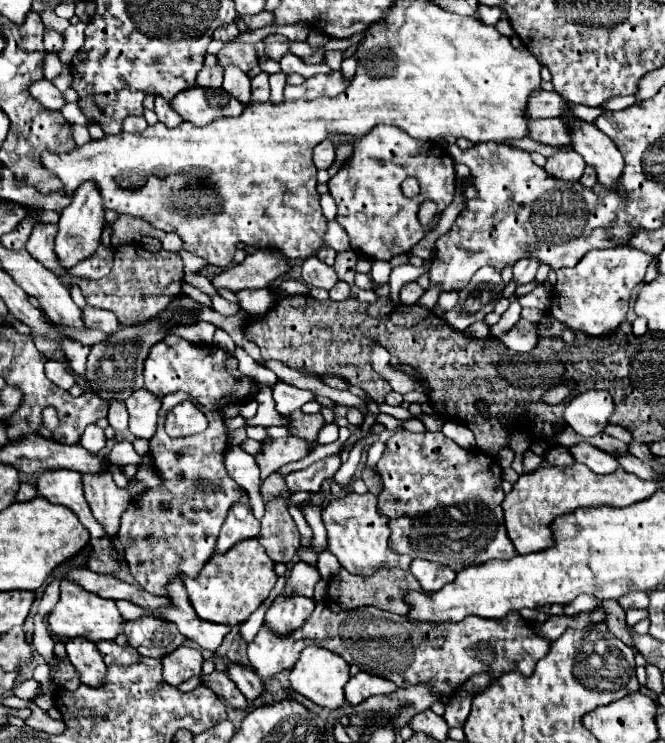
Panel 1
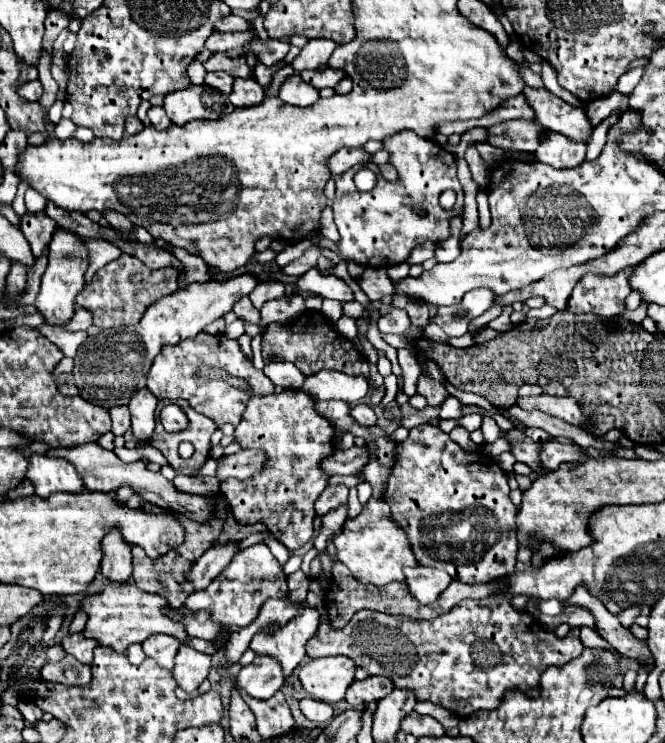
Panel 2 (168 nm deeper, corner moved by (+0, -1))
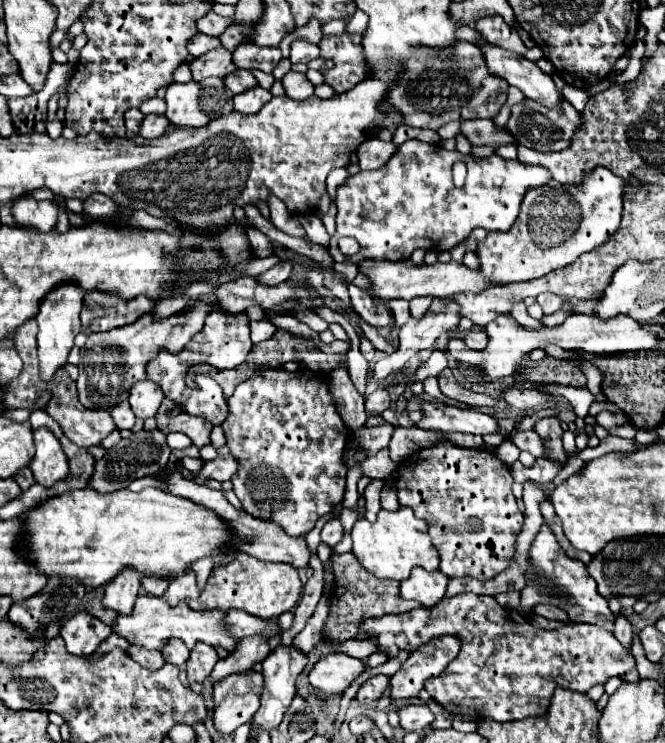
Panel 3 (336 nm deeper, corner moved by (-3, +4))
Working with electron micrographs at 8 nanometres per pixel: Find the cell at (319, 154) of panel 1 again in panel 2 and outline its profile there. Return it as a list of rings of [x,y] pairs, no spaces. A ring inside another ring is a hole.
[[[340,149],[328,157],[328,169],[332,175],[340,175],[358,163],[366,163],[370,155],[364,149]]]

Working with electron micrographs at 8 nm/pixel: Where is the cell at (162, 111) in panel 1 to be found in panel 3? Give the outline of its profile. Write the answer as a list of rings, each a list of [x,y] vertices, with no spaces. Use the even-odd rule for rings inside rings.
[[[149,114],[149,116],[143,118],[137,136],[143,136],[143,138],[147,138],[147,140],[153,140],[153,138],[159,138],[159,136],[167,130],[167,126],[169,126],[169,122],[165,120],[165,116]]]

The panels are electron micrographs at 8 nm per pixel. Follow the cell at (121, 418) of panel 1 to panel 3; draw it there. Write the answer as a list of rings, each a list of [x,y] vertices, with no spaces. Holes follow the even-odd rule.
[[[123,400],[121,404],[117,404],[111,410],[111,416],[113,416],[113,420],[115,420],[115,424],[117,424],[119,430],[123,430],[123,428],[131,430],[133,424],[135,424],[135,414],[133,414],[133,410],[131,410],[131,406],[129,406],[127,400]]]

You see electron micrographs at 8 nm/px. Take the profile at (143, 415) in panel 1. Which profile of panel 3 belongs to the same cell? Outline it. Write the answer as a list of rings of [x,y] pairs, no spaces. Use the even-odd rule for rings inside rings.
[[[143,380],[129,388],[129,404],[131,404],[135,416],[141,420],[155,416],[161,402],[163,402],[163,392],[151,380]]]

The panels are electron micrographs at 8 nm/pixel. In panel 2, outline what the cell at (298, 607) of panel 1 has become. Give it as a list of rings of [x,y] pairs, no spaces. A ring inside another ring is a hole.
[[[306,607],[304,613],[292,617],[288,625],[272,625],[268,633],[256,633],[250,649],[260,655],[276,657],[284,667],[284,675],[290,677],[294,667],[304,661],[304,645],[316,633],[318,619],[320,613]]]

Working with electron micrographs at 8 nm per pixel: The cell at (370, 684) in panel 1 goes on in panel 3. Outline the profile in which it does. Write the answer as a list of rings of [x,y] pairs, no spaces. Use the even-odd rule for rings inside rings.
[[[383,674],[373,676],[373,678],[369,678],[369,680],[359,688],[357,700],[359,700],[361,704],[371,704],[371,702],[379,700],[379,698],[385,694],[387,686],[389,686],[389,678],[387,678],[387,676],[383,676]]]

